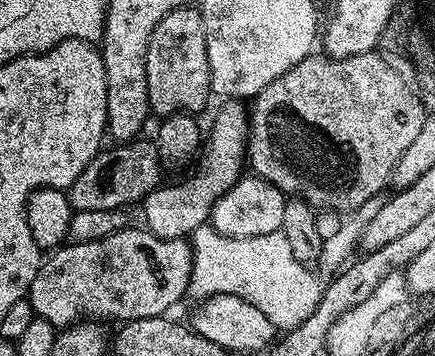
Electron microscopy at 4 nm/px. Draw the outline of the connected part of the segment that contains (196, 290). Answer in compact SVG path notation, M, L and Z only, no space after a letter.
M205 223L194 229L188 239L192 249L189 295L197 298L236 295L264 314L276 318L277 327L282 330L300 326L300 322L304 322L316 310L322 297L324 280L313 276L307 265L296 260L282 231L256 234L252 238L230 238Z

